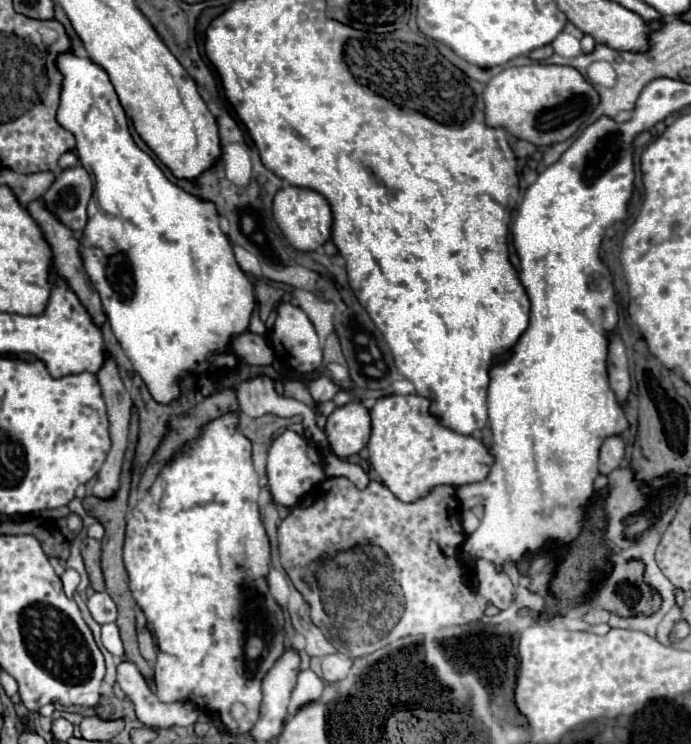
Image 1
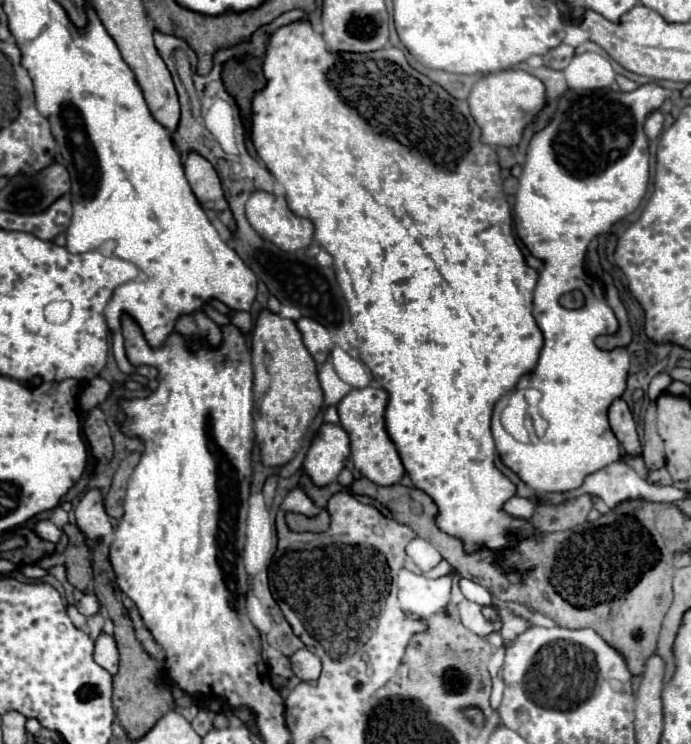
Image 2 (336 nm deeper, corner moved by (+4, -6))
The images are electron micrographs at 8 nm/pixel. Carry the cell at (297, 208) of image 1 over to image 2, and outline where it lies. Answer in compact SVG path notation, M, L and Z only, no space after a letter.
M269 192L251 194L251 198L247 200L247 220L263 238L267 238L269 242L273 242L275 246L279 246L285 252L297 252L297 250L307 248L315 234L315 226L309 218L301 218L301 216L293 214L283 196L277 198Z

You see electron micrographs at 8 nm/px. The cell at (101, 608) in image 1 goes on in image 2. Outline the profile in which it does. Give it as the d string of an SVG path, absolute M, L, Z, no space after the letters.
M87 594L87 596L83 596L83 598L77 602L77 608L79 608L79 612L81 612L83 616L93 616L93 614L99 612L99 600L97 600L97 596Z

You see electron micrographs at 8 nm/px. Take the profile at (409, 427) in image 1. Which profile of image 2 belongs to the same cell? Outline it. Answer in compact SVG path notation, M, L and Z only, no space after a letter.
M367 386L361 390L351 390L341 402L341 426L351 436L351 458L355 468L379 486L391 486L401 482L405 468L401 464L399 452L385 432L385 408L389 404L389 394L379 386Z

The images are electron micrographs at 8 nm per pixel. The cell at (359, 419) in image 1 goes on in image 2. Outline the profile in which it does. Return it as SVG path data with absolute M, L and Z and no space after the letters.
M323 424L305 456L305 472L317 486L325 486L345 468L349 454L349 434L339 424Z

